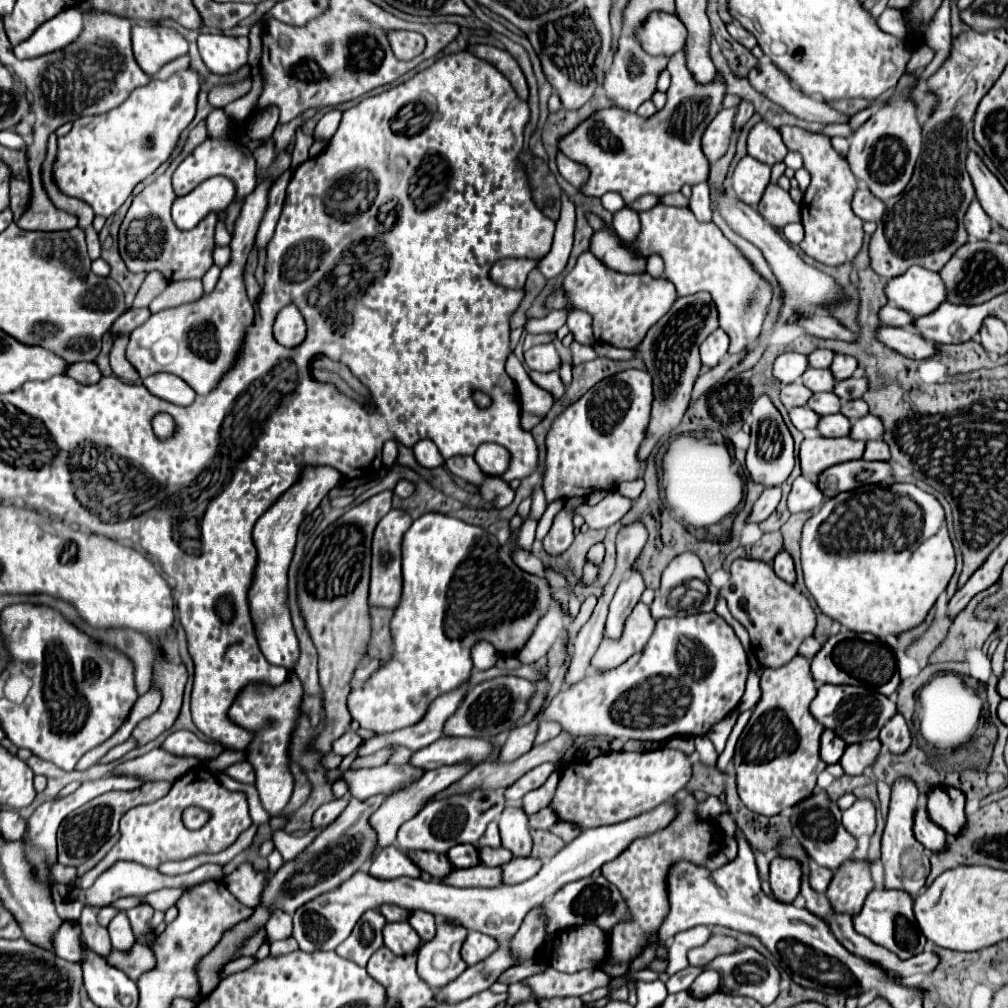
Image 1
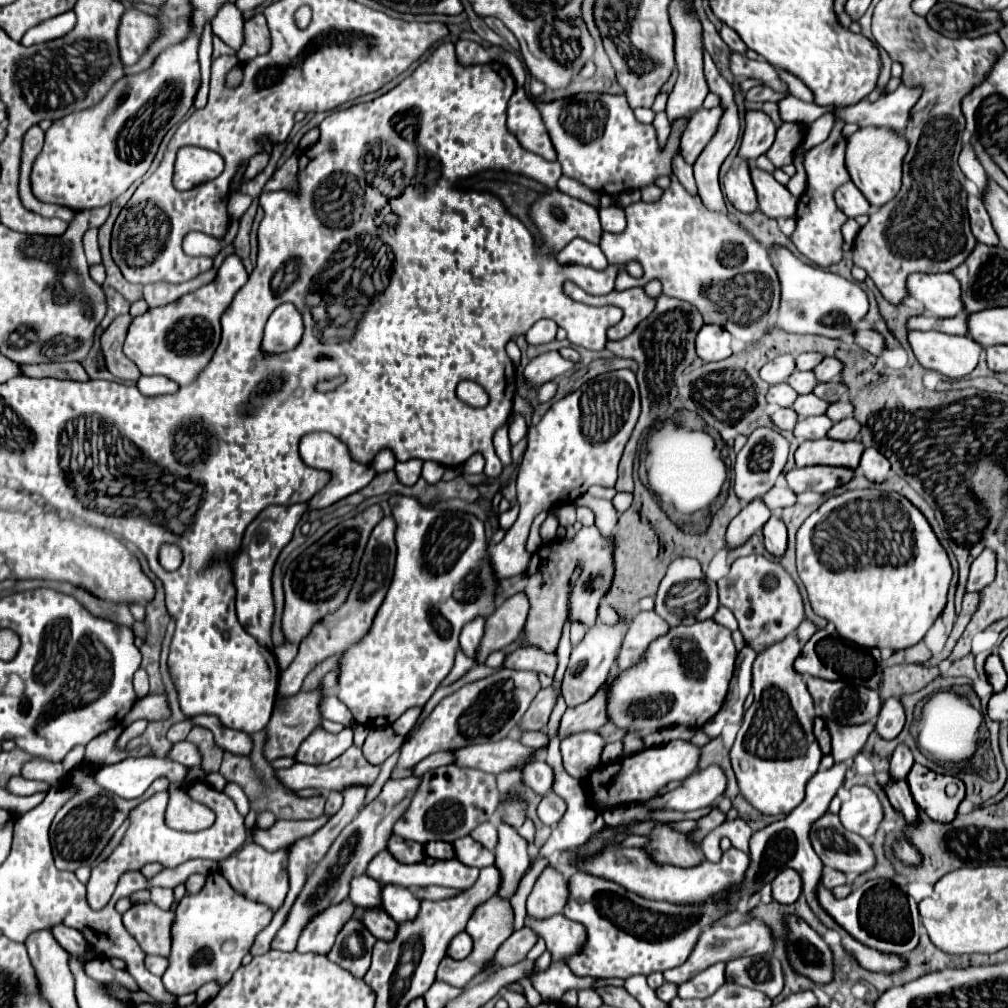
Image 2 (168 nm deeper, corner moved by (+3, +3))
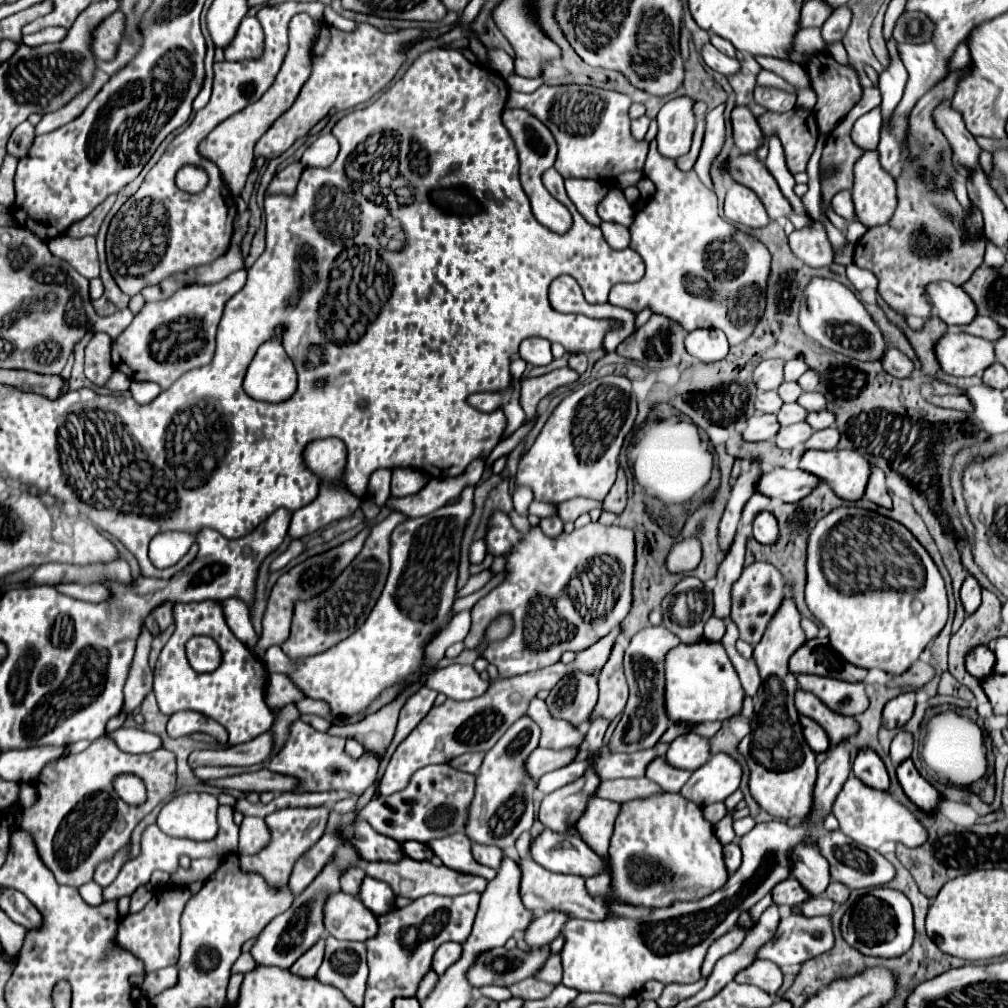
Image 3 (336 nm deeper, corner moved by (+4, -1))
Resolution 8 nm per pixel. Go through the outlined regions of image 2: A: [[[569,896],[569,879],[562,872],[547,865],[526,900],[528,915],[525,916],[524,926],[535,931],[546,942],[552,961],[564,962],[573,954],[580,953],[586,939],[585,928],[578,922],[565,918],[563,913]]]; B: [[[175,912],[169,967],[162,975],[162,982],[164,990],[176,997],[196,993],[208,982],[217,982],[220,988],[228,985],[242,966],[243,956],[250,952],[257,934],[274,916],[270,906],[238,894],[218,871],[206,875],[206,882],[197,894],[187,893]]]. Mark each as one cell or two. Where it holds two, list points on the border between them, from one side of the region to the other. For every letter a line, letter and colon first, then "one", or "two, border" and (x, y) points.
A: two, border (562, 912), (553, 913), (545, 917), (528, 915)
B: one

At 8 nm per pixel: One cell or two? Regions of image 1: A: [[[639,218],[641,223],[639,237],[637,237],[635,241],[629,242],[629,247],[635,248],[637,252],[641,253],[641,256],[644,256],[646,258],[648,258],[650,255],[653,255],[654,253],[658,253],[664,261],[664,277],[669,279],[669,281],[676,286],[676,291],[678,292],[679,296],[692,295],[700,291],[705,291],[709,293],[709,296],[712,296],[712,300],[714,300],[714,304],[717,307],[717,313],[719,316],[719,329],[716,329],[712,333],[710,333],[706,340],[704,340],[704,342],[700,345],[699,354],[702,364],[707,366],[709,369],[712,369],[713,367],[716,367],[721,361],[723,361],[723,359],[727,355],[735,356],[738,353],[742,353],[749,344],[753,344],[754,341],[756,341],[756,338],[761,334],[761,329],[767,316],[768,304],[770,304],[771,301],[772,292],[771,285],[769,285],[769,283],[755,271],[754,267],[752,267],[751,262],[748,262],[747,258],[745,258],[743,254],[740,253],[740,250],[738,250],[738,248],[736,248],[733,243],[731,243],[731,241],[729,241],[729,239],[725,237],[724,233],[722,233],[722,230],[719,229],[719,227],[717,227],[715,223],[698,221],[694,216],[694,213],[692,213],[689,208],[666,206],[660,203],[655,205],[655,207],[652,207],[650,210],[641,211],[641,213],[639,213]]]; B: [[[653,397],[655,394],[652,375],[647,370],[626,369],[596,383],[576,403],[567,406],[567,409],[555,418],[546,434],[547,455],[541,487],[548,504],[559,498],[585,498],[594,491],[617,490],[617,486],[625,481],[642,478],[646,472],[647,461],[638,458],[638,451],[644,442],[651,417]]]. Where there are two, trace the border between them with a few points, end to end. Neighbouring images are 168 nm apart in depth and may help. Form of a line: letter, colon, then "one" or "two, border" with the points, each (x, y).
A: two, border (719, 328), (727, 334), (728, 347), (726, 352), (728, 354)
B: one

